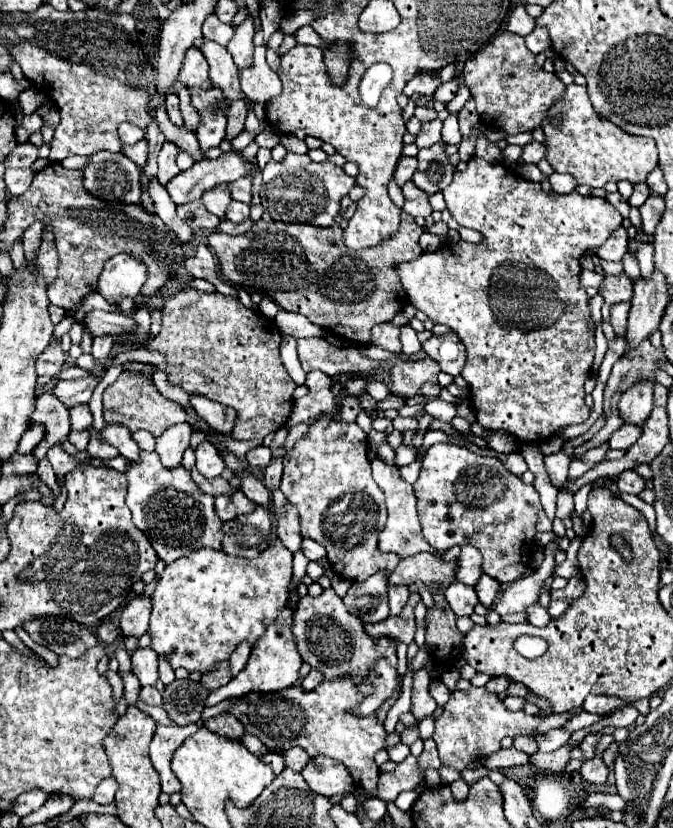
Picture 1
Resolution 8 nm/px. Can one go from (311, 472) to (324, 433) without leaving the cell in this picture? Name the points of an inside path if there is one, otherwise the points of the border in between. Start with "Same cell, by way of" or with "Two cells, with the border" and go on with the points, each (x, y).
Same cell, by way of (314, 474)

